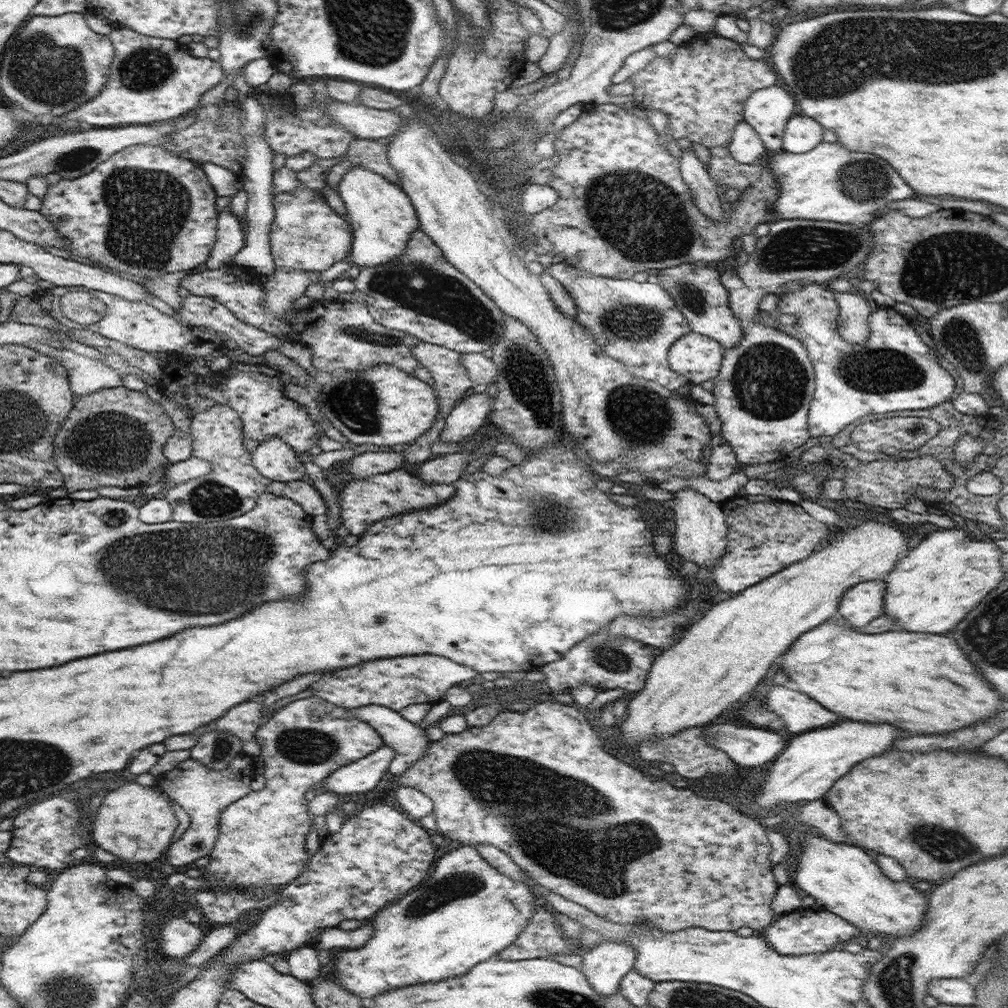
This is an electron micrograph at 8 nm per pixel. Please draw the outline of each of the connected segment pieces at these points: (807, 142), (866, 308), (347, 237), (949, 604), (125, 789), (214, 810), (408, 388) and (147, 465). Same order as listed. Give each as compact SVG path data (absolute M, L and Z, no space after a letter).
M797 113L788 120L783 150L796 154L811 151L823 141L824 131L819 122Z
M835 292L839 305L837 329L846 342L862 344L868 340L869 316L874 311L873 303L861 296L861 292Z
M300 183L294 191L274 197L274 221L270 223L271 254L276 267L288 266L291 269L305 271L328 270L335 262L346 260L353 243L351 224L335 212L324 198L321 191L308 188Z
M962 528L945 529L925 536L909 554L900 560L884 580L884 614L896 620L900 630L908 632L930 632L930 634L944 634L956 628L956 624L969 614L972 608L984 599L988 592L995 590L1004 579L1004 568L1000 563L1003 553L993 543L994 540L986 536L966 536Z
M130 782L104 798L94 820L92 838L100 848L112 852L116 858L124 858L128 862L152 862L170 846L176 828L178 820L168 800L154 788Z
M240 752L224 770L206 768L204 764L189 758L160 776L162 778L160 782L166 788L168 796L188 813L191 820L188 830L182 834L182 838L176 840L168 850L170 864L174 864L175 867L184 866L194 863L202 856L211 854L216 840L218 840L218 824L220 824L222 810L253 792L250 784L256 774L254 757Z
M386 364L368 370L325 373L321 387L313 395L324 417L356 445L387 447L414 442L434 426L440 410L433 387L417 376Z
M123 385L116 388L100 388L86 396L78 396L68 418L62 423L54 439L54 459L64 476L64 486L69 493L76 490L96 490L100 486L141 488L152 476L154 468L165 468L169 463L164 456L164 445L176 428L164 407L154 402L146 392L130 390Z

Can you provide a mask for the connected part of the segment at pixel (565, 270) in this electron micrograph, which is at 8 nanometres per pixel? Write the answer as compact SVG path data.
M564 261L548 263L548 271L573 298L578 312L576 319L592 332L604 353L624 365L632 375L656 381L673 392L688 383L686 377L672 370L668 351L691 329L684 313L660 283L596 276Z

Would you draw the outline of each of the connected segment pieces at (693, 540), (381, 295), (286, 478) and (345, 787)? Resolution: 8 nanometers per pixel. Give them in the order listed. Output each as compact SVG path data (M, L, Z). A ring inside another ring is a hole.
M691 488L674 492L671 503L674 550L684 561L692 562L699 568L716 567L727 552L729 538L727 536L726 514L720 503L711 501L708 497Z
M416 228L410 238L408 238L408 244L406 244L406 250L402 256L394 258L392 262L386 262L386 264L380 264L380 266L368 266L363 267L358 274L358 277L352 279L355 284L355 290L358 290L364 294L364 302L369 306L368 310L373 316L373 320L378 322L382 326L386 326L388 329L398 330L404 333L410 333L412 336L420 339L424 342L434 343L438 346L445 346L450 350L455 350L463 354L468 354L470 352L482 353L484 350L491 350L492 346L496 344L496 338L500 338L500 334L504 334L504 314L496 306L496 303L486 294L475 282L472 282L465 274L462 274L455 266L452 266L446 257L444 256L442 250L436 246L436 243L426 234L422 229Z
M274 438L258 444L251 453L251 461L256 470L270 478L272 482L292 482L306 478L304 465L298 460L298 454L282 438Z
M383 744L368 756L337 768L319 784L319 787L323 786L328 792L337 795L360 794L372 790L389 770L394 757L396 752L392 747Z

